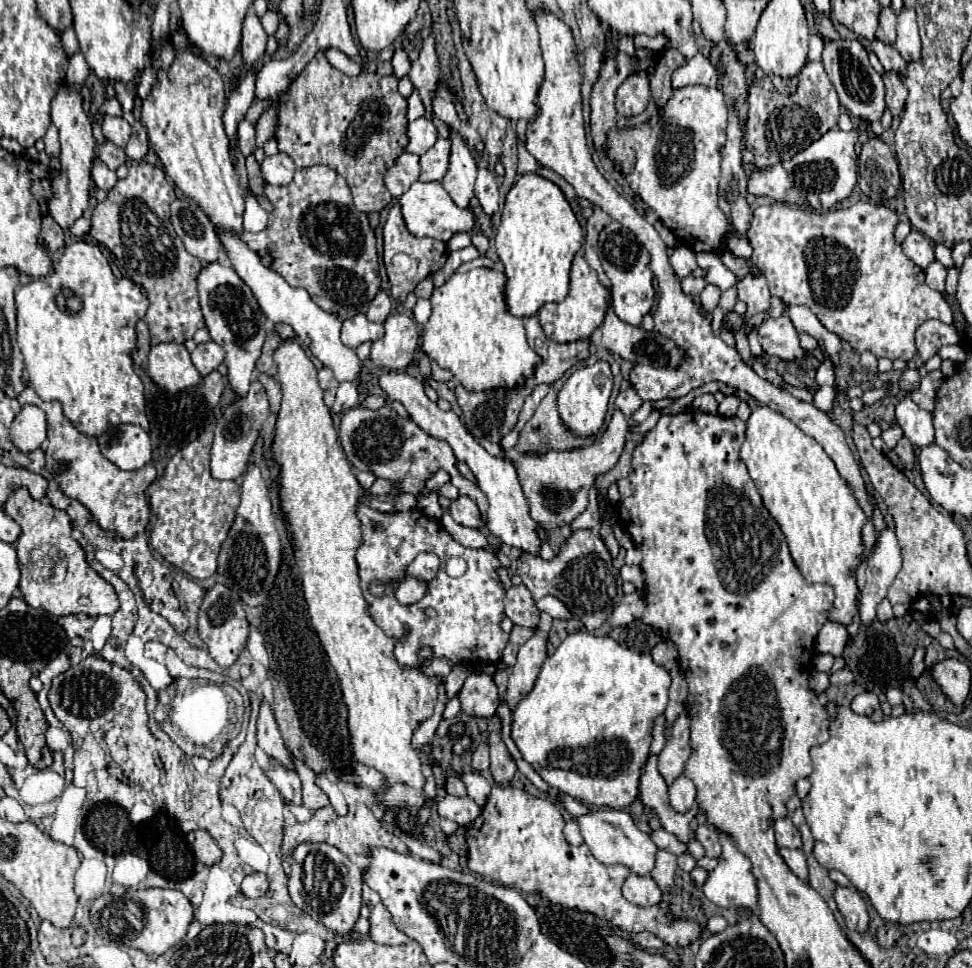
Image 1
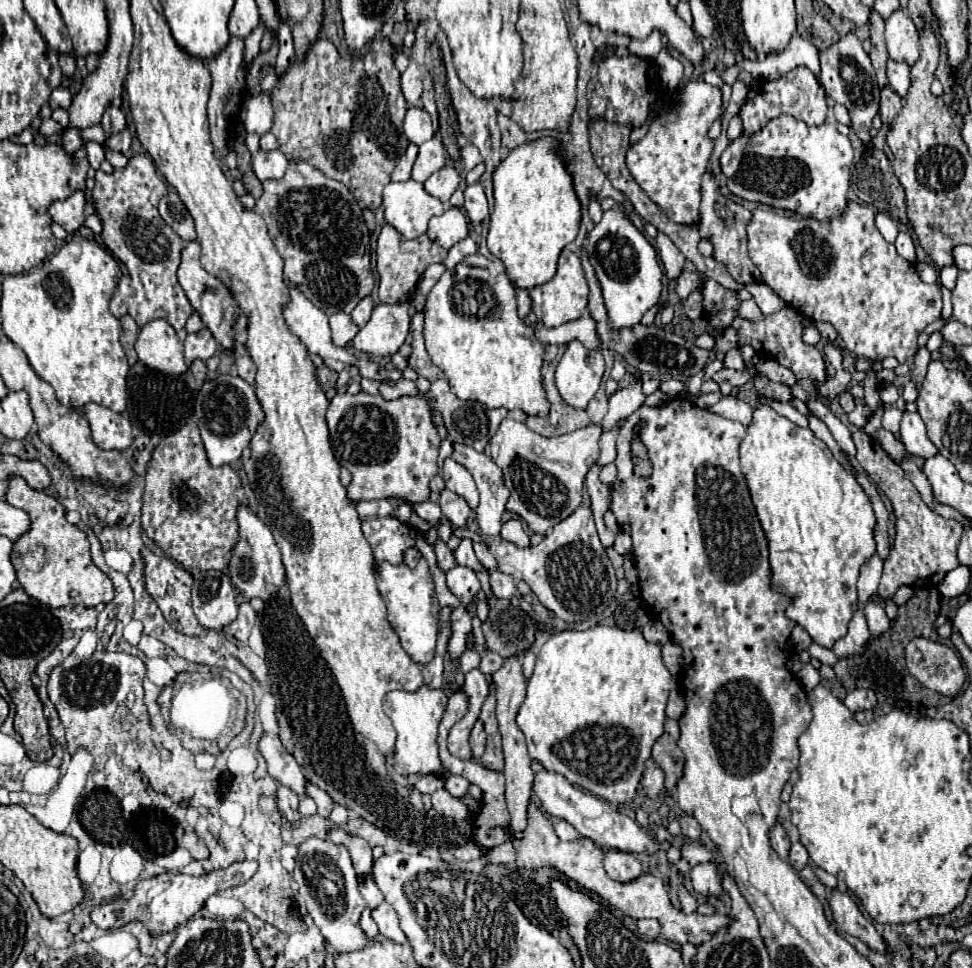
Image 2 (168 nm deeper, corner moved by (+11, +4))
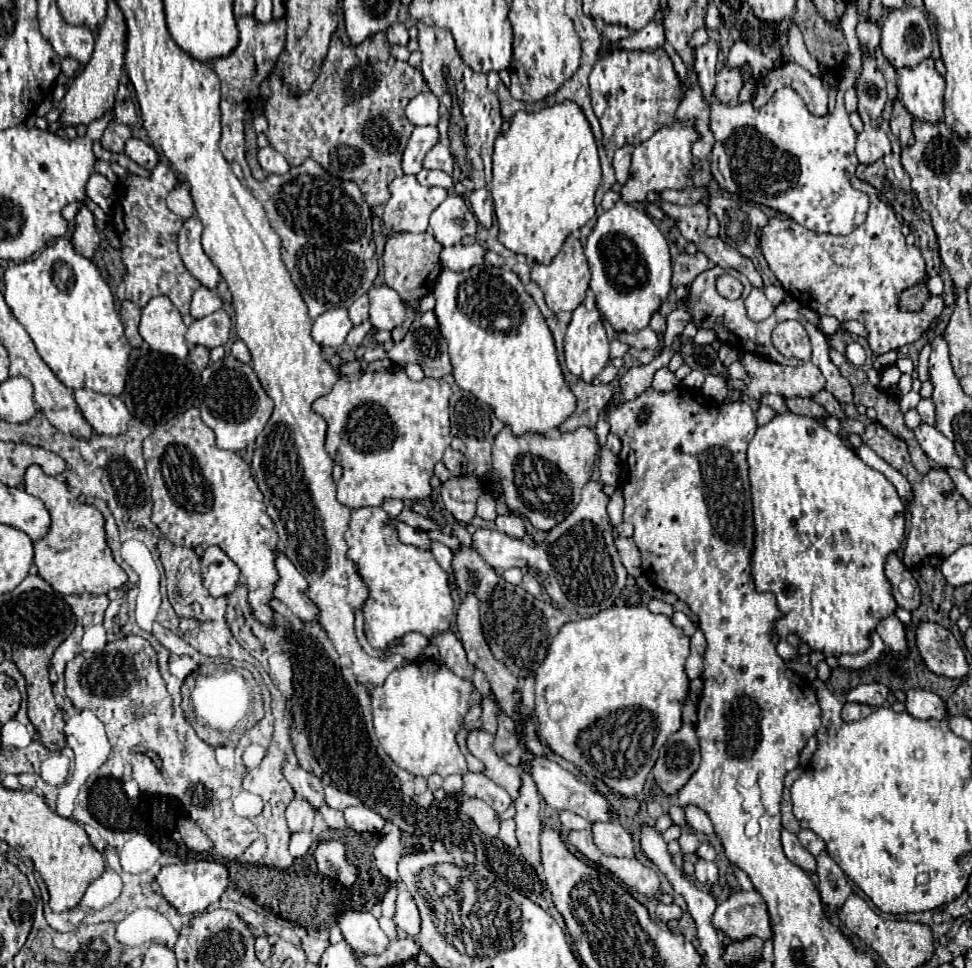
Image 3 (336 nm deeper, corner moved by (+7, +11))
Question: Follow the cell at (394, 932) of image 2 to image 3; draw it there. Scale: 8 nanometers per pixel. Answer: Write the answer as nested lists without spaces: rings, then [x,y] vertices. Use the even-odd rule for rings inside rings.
[[[401,888],[397,894],[397,914],[393,922],[409,936],[417,936],[421,930],[421,916],[419,916],[417,904],[407,888]]]

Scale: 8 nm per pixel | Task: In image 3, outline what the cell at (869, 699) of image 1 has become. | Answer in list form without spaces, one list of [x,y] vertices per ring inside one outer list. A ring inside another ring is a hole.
[[[879,682],[859,684],[857,688],[853,688],[847,694],[847,702],[859,702],[859,704],[867,704],[867,706],[879,708],[887,700],[887,694],[889,694],[889,688],[879,684]]]

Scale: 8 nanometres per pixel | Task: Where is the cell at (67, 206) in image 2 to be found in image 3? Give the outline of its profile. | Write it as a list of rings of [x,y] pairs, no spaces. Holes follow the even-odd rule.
[[[83,206],[77,214],[77,226],[75,226],[75,232],[71,236],[75,252],[85,256],[85,258],[93,258],[97,252],[97,246],[99,246],[99,234],[95,230],[93,220],[95,218],[93,218],[91,210],[87,206]]]

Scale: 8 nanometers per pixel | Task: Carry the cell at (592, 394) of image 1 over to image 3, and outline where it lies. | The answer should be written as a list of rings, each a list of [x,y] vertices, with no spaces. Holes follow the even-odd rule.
[[[585,304],[573,310],[573,318],[565,332],[565,362],[571,374],[583,378],[585,382],[593,382],[593,378],[607,366],[609,362],[609,338],[605,334],[603,316],[597,308],[585,308]]]

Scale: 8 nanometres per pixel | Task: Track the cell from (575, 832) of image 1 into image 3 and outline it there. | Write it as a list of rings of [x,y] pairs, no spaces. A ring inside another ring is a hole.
[[[561,812],[561,824],[563,824],[567,830],[585,830],[585,828],[591,826],[589,820],[585,820],[583,816],[573,814],[573,812]]]

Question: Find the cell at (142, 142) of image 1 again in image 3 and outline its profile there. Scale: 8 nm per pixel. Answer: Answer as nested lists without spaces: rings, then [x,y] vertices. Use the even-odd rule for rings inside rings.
[[[113,120],[105,132],[103,132],[103,138],[101,138],[101,146],[109,152],[115,152],[115,154],[123,154],[125,152],[125,142],[131,138],[131,128]]]

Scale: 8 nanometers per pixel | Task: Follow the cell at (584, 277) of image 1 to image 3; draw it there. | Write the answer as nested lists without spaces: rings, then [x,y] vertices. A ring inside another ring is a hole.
[[[569,236],[563,242],[559,254],[551,260],[551,264],[543,266],[539,262],[533,262],[533,266],[531,266],[531,280],[539,284],[539,288],[545,294],[547,306],[555,314],[557,312],[573,312],[573,308],[577,308],[577,304],[581,304],[585,300],[585,292],[589,288],[589,278],[591,278],[591,272],[589,272],[587,258],[583,254],[583,246],[581,246],[579,238],[575,238],[575,236]]]

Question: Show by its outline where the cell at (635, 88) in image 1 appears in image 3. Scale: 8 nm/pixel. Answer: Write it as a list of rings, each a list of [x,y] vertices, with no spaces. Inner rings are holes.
[[[657,48],[655,52],[615,50],[597,60],[589,74],[591,104],[601,122],[603,146],[607,150],[617,150],[625,144],[639,146],[659,128],[675,122],[675,110],[681,100],[681,82],[673,68],[667,70],[665,66],[673,66],[673,60],[663,48]]]

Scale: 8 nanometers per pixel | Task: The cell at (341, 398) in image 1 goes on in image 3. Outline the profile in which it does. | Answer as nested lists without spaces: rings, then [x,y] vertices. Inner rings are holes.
[[[429,310],[429,312],[421,314],[419,318],[415,318],[413,324],[411,324],[411,328],[407,330],[405,338],[403,338],[401,342],[393,344],[391,350],[383,350],[381,344],[371,342],[371,344],[367,346],[367,352],[365,354],[367,354],[367,359],[365,360],[363,357],[363,360],[366,363],[383,360],[383,358],[389,358],[389,360],[395,362],[395,364],[413,364],[413,362],[415,362],[415,364],[419,364],[419,366],[423,368],[425,376],[431,376],[431,378],[443,378],[443,376],[451,374],[451,370],[453,370],[453,368],[451,368],[451,362],[449,362],[447,342],[445,342],[445,338],[443,338],[441,332],[439,332],[437,316],[435,316],[433,310]]]

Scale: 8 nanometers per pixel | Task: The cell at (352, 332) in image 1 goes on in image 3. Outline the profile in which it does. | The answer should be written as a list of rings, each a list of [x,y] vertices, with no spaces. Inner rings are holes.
[[[335,308],[329,312],[323,312],[311,328],[311,336],[321,346],[341,346],[345,342],[347,332],[351,330],[351,320],[347,316],[345,308]]]

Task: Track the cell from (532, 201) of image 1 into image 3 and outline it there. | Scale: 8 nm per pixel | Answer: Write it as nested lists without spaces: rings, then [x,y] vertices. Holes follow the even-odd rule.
[[[559,102],[541,110],[519,110],[511,118],[505,134],[497,136],[493,152],[493,182],[491,194],[495,200],[495,214],[499,220],[499,242],[515,254],[527,256],[531,262],[549,264],[565,238],[577,232],[595,216],[593,196],[601,182],[601,166],[597,156],[597,142],[583,110],[571,102]]]

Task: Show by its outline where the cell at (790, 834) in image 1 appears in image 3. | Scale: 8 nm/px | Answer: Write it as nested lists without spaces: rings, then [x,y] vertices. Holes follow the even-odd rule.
[[[783,830],[781,832],[781,842],[783,842],[783,850],[785,850],[785,856],[801,866],[805,872],[815,872],[817,870],[817,864],[815,864],[815,856],[799,842],[797,834],[789,832],[789,830]]]

